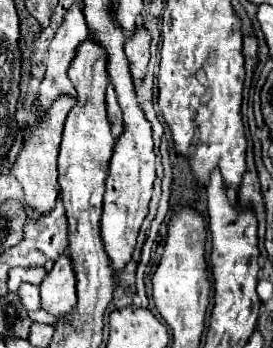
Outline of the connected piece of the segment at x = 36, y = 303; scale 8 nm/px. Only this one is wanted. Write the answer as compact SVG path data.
M22 283L22 287L16 291L20 295L22 305L32 311L32 309L40 309L40 287L32 285L32 283Z

